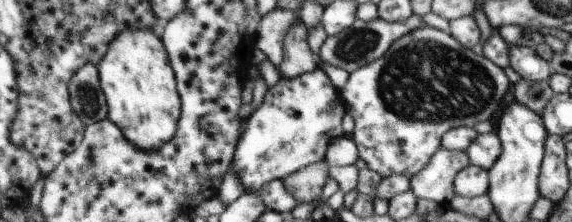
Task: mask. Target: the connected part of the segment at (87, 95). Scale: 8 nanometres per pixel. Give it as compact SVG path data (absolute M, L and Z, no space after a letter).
M85 64L69 80L69 98L75 114L87 128L108 116L108 106L100 87L98 68Z

